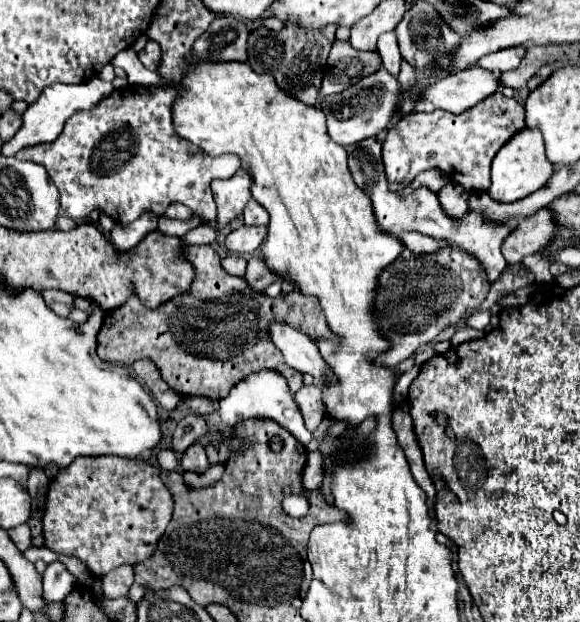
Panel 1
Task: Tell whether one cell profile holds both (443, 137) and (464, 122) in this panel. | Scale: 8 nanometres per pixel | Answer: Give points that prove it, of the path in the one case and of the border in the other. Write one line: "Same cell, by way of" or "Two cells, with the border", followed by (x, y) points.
Same cell, by way of (458, 139)

